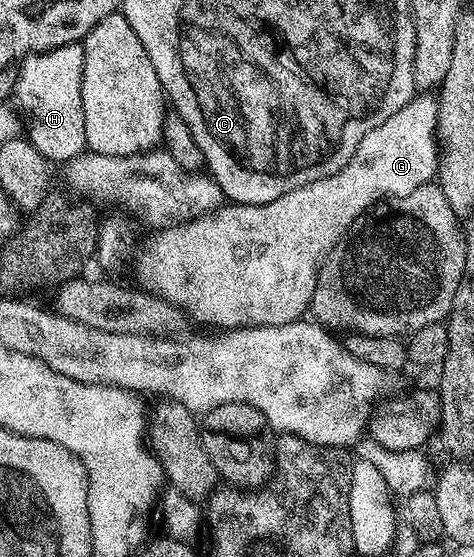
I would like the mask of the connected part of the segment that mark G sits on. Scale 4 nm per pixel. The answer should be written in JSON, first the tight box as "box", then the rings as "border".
{"box":[144,93,441,329],"border":[[[417,93],[413,95],[410,102],[402,105],[402,109],[398,109],[398,113],[394,113],[394,117],[386,117],[386,121],[382,121],[382,125],[378,125],[378,129],[370,129],[370,133],[366,133],[366,137],[362,137],[362,141],[358,141],[358,149],[354,149],[350,161],[346,165],[342,165],[342,169],[338,169],[338,173],[334,173],[330,177],[322,177],[318,181],[310,181],[306,185],[302,185],[298,189],[294,189],[269,203],[263,203],[262,205],[232,203],[231,205],[223,206],[220,211],[202,219],[192,220],[188,224],[178,227],[165,227],[157,230],[153,234],[156,236],[148,243],[148,268],[144,271],[144,279],[150,285],[148,287],[170,305],[176,306],[189,320],[191,320],[190,318],[197,319],[198,322],[209,323],[212,327],[224,327],[223,329],[277,327],[278,325],[286,325],[287,323],[303,320],[306,312],[312,306],[312,294],[316,284],[316,274],[320,271],[320,264],[323,263],[332,246],[354,225],[354,221],[359,215],[368,214],[381,201],[391,201],[406,197],[406,193],[414,193],[414,189],[433,182],[437,178],[441,157],[441,152],[438,150],[439,126],[440,104],[437,96],[432,93]]]}

